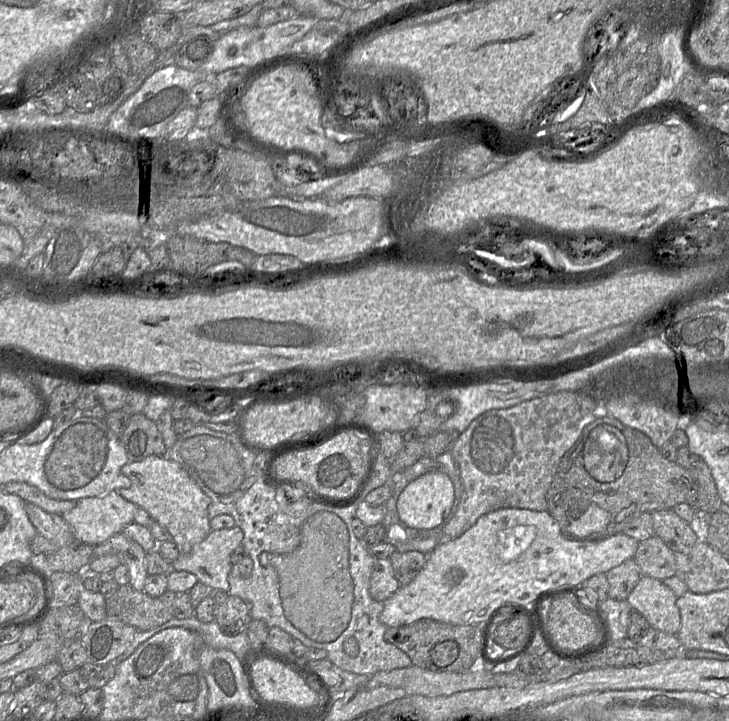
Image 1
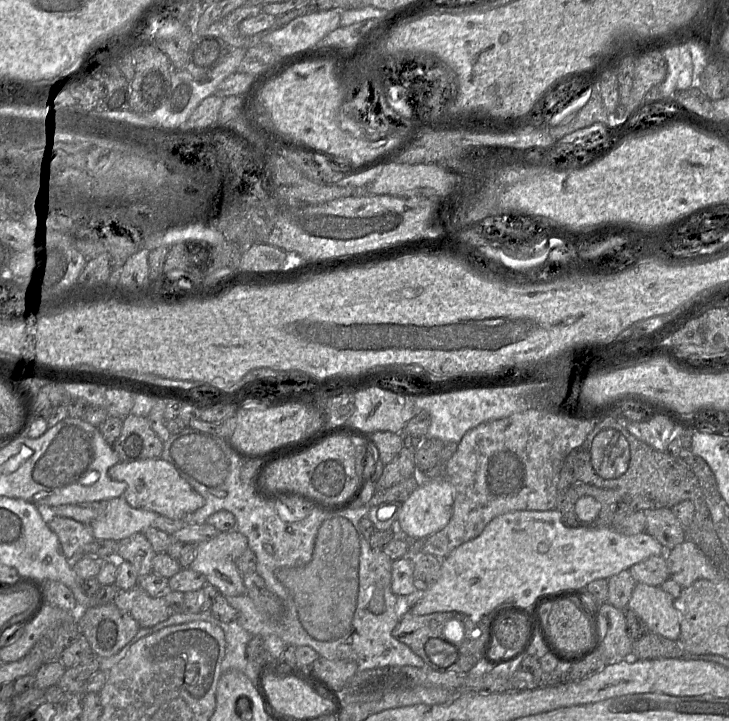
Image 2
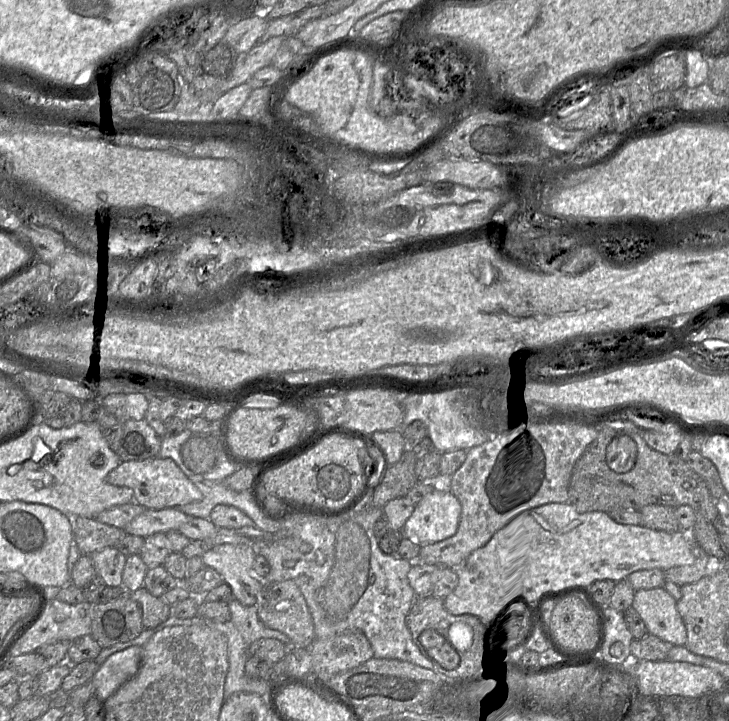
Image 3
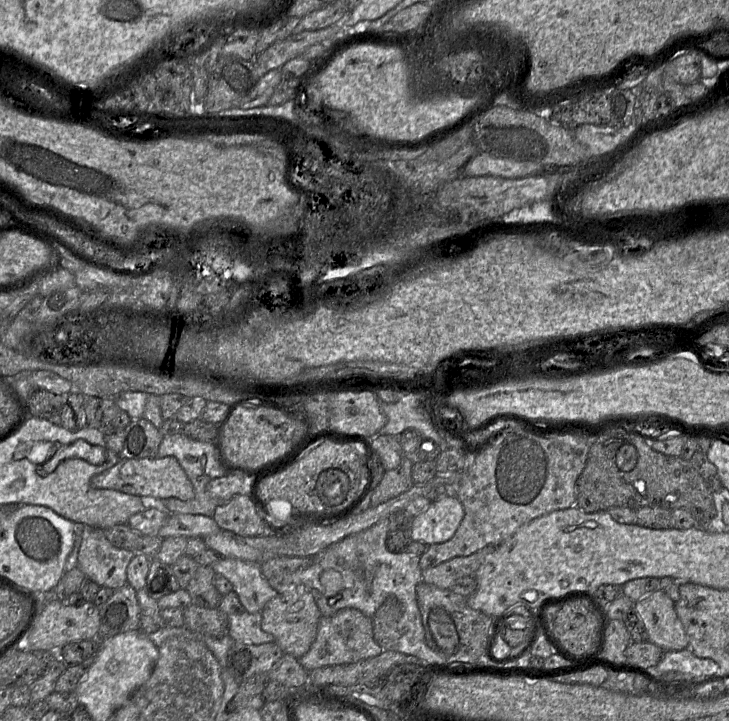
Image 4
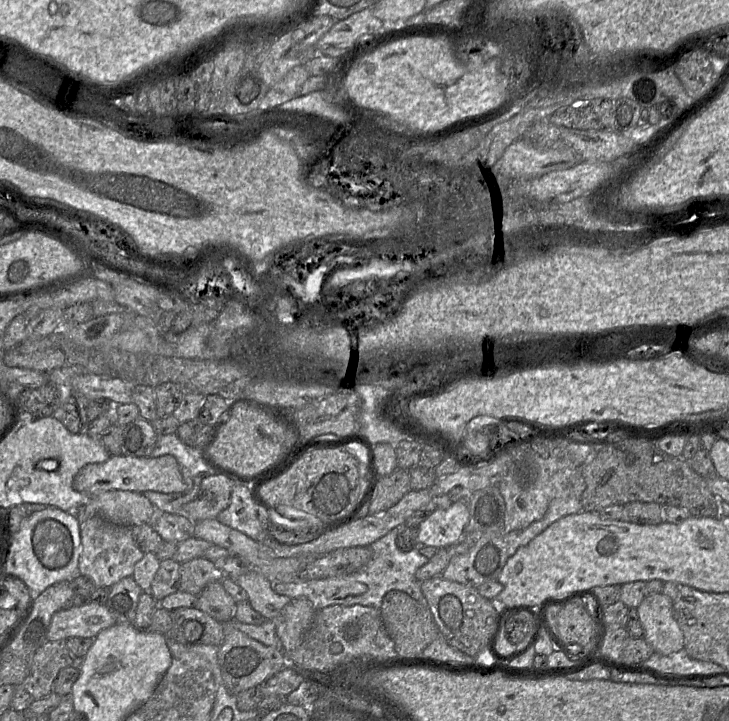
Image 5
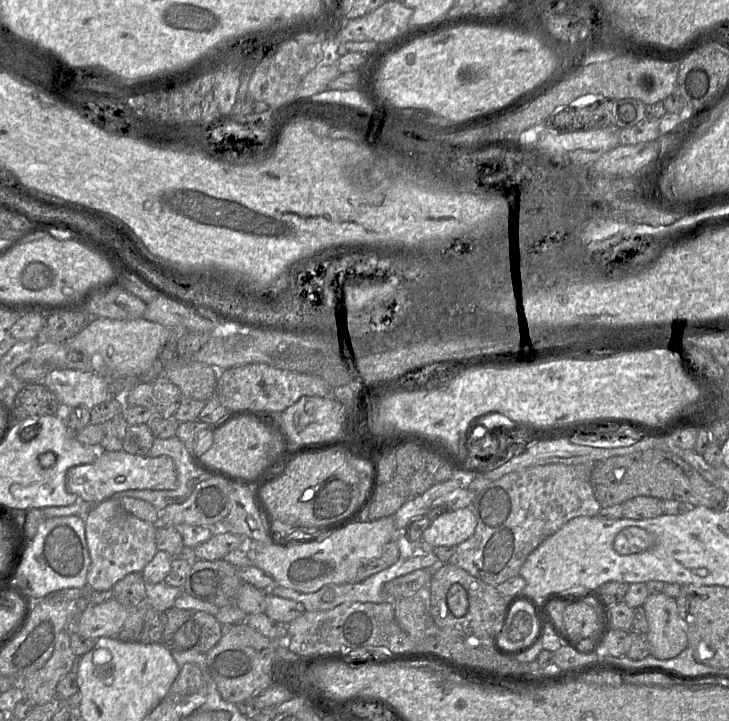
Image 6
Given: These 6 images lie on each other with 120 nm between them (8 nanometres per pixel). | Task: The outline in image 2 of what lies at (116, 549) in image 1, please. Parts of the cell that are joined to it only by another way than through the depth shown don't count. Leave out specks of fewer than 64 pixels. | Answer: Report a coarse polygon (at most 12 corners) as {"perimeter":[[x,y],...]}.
{"perimeter":[[143,533],[118,542],[116,561],[139,578],[152,572],[157,553]]}

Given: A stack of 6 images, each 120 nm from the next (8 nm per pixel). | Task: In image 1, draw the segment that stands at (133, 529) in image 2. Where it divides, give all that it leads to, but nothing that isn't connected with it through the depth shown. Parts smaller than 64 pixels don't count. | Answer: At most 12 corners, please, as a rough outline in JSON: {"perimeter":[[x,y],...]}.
{"perimeter":[[117,491],[82,498],[61,516],[96,546],[134,522]]}

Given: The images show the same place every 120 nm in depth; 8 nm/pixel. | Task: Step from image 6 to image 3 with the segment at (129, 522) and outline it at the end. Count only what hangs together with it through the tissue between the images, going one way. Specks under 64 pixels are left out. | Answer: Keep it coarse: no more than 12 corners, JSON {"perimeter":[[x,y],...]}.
{"perimeter":[[114,547],[90,554],[106,586],[122,586],[127,556]]}

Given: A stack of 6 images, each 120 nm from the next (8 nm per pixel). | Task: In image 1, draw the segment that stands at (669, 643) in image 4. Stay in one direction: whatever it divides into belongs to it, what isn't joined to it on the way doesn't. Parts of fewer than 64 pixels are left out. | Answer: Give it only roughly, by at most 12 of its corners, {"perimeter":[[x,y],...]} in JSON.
{"perimeter":[[642,575],[626,600],[650,627],[675,635],[677,596]]}

